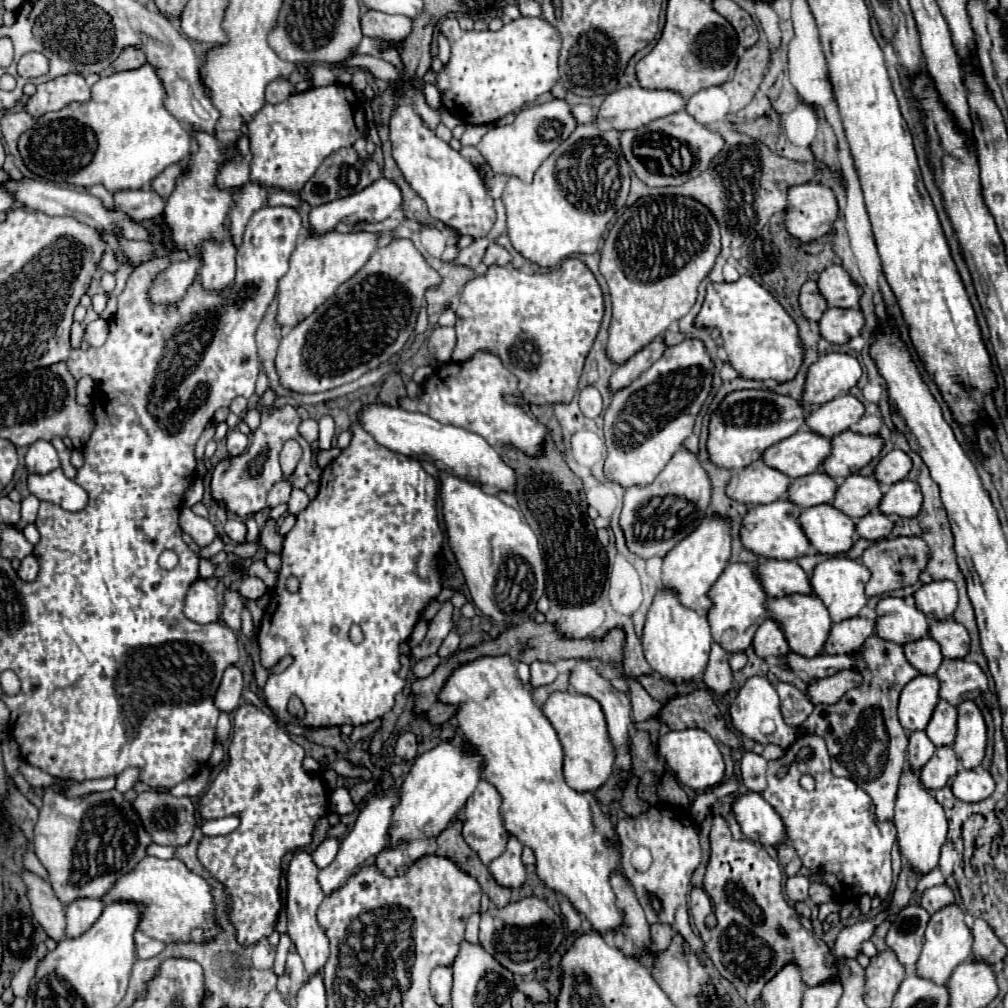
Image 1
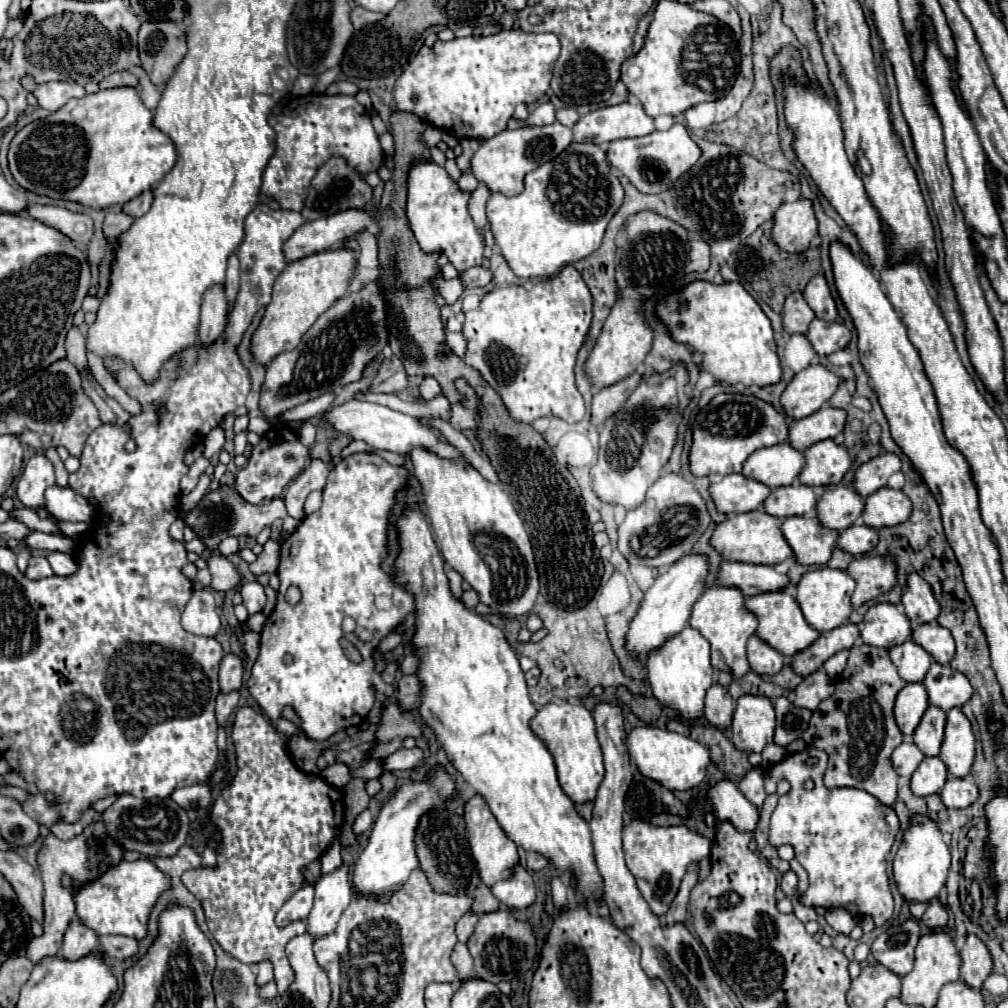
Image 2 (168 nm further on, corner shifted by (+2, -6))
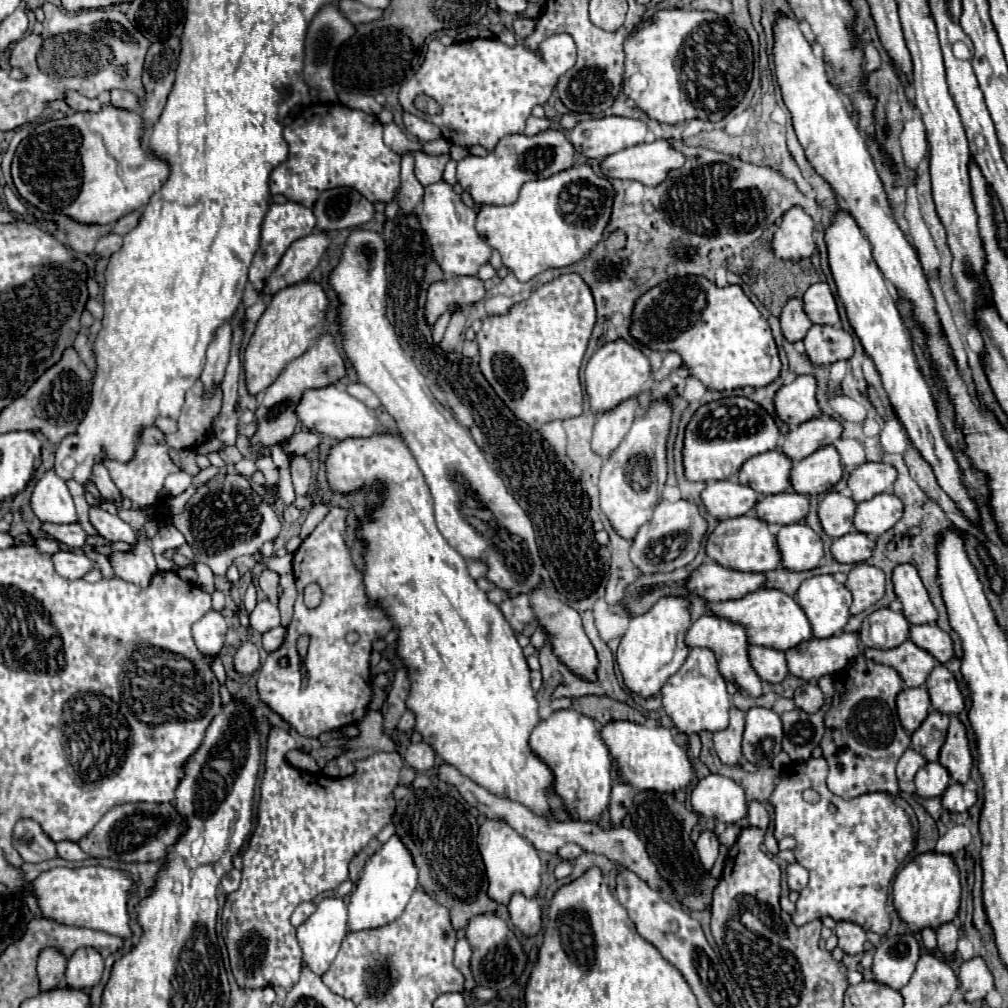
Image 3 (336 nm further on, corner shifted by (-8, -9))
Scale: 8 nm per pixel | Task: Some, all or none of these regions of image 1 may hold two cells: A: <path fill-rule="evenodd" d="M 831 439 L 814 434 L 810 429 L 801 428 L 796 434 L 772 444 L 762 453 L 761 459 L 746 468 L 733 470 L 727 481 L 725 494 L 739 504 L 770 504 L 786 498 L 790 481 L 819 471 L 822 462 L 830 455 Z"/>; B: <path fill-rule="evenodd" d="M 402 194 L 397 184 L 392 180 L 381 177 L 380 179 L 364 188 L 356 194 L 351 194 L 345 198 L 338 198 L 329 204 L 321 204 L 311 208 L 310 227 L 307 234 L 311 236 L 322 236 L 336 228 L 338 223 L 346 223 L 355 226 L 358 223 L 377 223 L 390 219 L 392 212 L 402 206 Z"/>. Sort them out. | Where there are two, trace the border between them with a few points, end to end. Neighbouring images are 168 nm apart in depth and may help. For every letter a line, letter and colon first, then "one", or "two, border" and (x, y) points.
A: two, border (761, 458), (765, 463), (781, 471), (791, 479)
B: one

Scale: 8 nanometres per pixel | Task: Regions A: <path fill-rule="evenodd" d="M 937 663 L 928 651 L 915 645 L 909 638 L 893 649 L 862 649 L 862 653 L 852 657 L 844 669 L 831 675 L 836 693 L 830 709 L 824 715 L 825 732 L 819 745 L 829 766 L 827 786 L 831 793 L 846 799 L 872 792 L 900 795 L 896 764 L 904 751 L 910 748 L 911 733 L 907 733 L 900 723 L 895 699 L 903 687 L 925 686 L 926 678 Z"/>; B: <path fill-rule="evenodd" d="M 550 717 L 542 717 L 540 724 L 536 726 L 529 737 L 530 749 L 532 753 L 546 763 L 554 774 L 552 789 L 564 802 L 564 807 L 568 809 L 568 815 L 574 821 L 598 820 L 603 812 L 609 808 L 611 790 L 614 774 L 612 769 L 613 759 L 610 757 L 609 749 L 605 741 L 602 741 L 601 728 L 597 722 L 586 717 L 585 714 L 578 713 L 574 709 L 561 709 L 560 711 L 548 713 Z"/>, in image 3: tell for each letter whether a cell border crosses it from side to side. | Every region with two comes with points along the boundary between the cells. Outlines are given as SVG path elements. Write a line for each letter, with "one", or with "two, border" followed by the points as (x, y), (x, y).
A: two, border (862, 653), (875, 662), (891, 667), (901, 678), (904, 686)
B: one

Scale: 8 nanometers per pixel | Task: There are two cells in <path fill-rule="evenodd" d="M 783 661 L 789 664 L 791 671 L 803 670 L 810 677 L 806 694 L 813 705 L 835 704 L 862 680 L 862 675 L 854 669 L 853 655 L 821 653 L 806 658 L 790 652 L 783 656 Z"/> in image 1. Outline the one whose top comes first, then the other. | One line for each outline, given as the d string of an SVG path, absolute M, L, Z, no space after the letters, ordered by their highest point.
M790 652L787 656L783 656L783 661L789 664L791 671L803 670L810 679L825 678L840 670L855 667L854 656L848 654L826 655L821 653L812 658L806 658Z
M853 668L840 670L825 678L811 679L806 694L810 702L815 704L835 704L848 689L859 685L862 675Z

